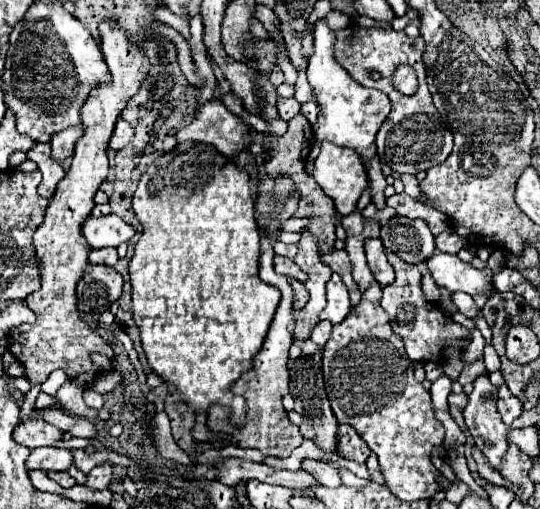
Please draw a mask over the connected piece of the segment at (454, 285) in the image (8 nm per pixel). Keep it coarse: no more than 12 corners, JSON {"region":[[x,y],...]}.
{"region":[[435,251],[427,267],[449,293],[493,295],[493,277],[505,265],[491,251],[485,269]]}

